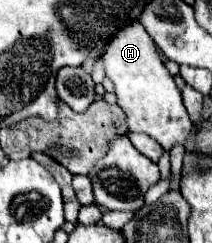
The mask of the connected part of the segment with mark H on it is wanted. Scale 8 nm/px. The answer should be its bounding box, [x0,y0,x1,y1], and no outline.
[102,21,192,149]

